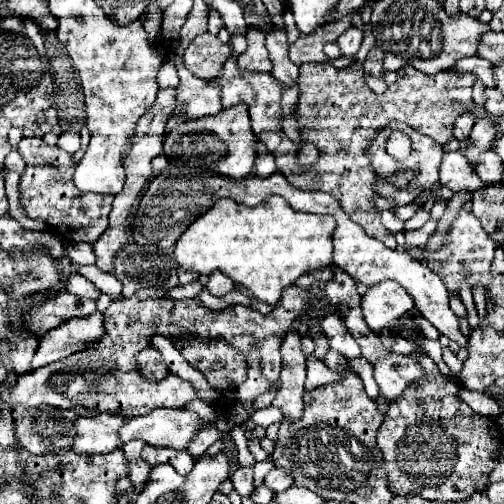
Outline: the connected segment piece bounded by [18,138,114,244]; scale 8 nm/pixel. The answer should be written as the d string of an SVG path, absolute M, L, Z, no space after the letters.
M24 138L18 144L18 150L26 158L26 170L20 176L18 188L20 204L28 216L50 224L66 242L94 244L108 228L108 214L112 210L114 196L78 190L72 182L76 160L72 154L60 150L58 146L48 146L40 138Z

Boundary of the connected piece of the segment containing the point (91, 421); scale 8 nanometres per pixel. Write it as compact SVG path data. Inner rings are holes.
M96 414L90 418L76 420L78 436L72 446L78 454L108 454L122 446L120 442L120 426L124 424L124 416L118 414Z

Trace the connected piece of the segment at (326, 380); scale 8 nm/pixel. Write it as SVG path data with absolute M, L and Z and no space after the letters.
M310 356L306 364L308 364L308 376L306 376L306 384L304 384L304 390L306 390L306 392L342 380L342 376L340 376L338 372L330 370L324 362L316 360L314 356Z

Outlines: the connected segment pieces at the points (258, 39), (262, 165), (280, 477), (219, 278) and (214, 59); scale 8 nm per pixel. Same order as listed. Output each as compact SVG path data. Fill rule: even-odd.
M250 28L246 34L246 42L248 48L244 54L238 56L238 66L248 72L272 72L272 62L268 58L264 32Z
M268 150L258 152L258 154L256 154L256 176L260 176L260 178L268 178L272 172L276 172L274 156L272 156Z
M274 468L268 472L264 484L272 490L272 492L284 492L294 484L294 476L290 470L282 470L282 468Z
M212 272L208 276L208 284L206 284L206 290L212 294L212 296L226 296L228 292L234 290L234 282L224 276L222 272Z
M214 34L196 36L184 52L186 68L204 80L214 80L220 76L226 60L232 56L230 44L224 44Z

